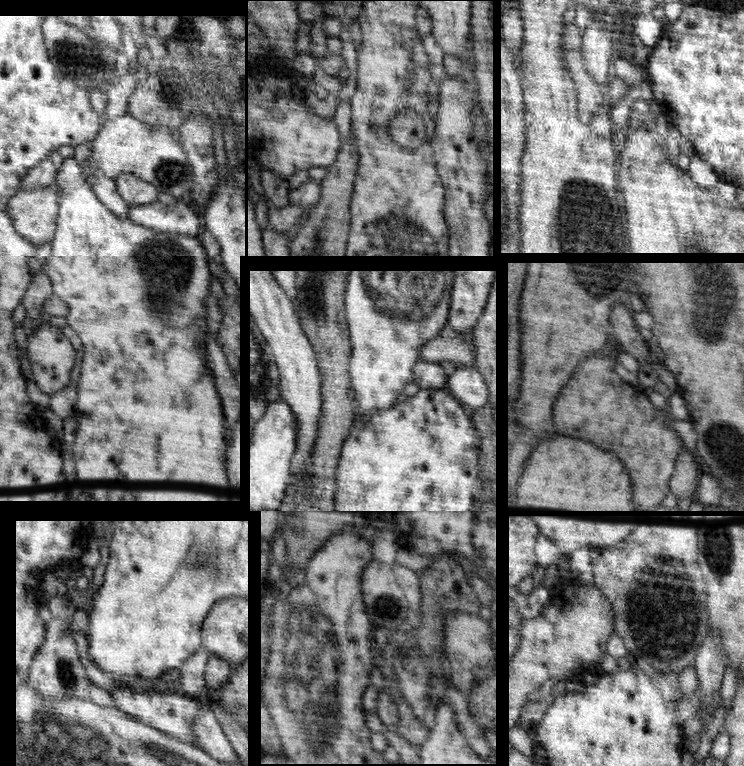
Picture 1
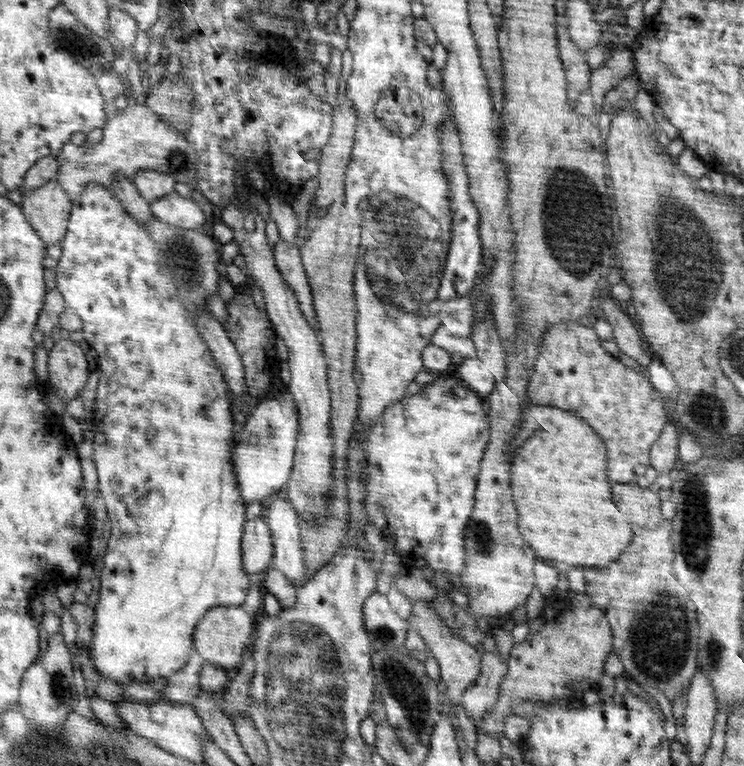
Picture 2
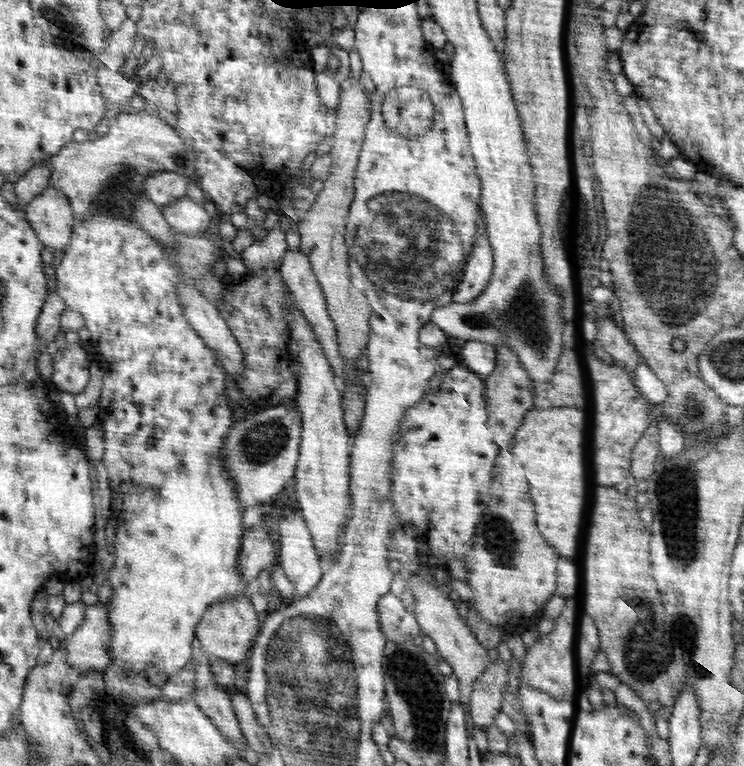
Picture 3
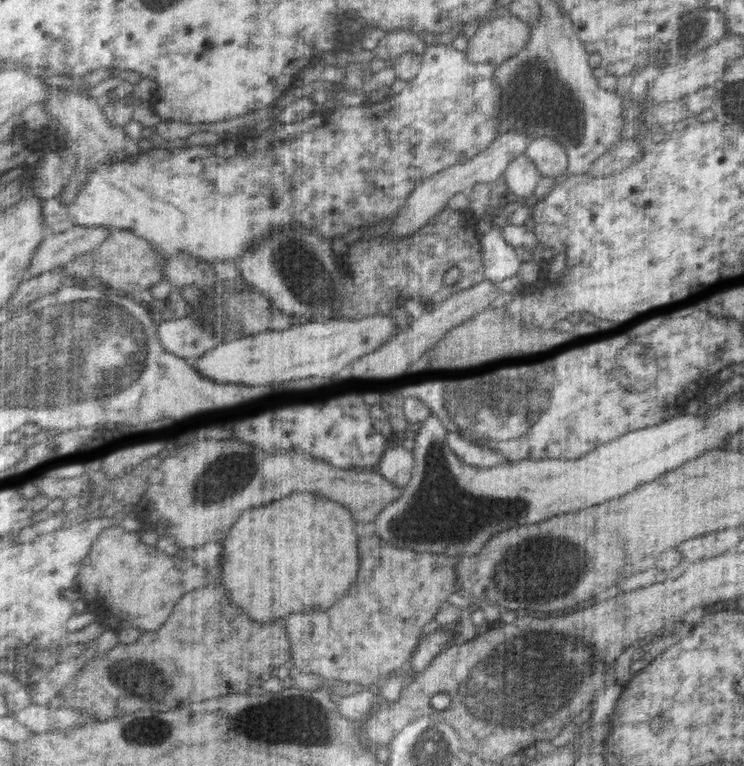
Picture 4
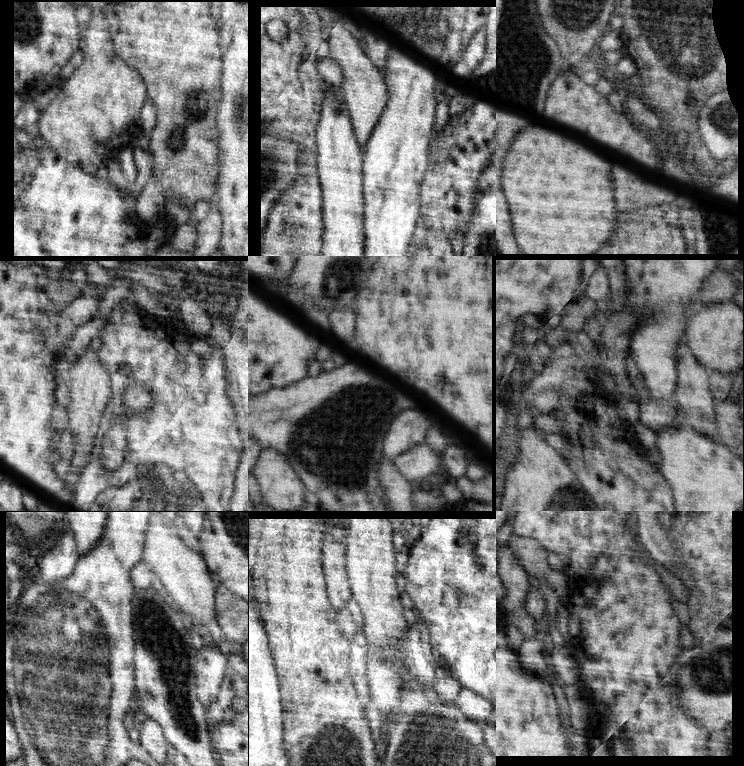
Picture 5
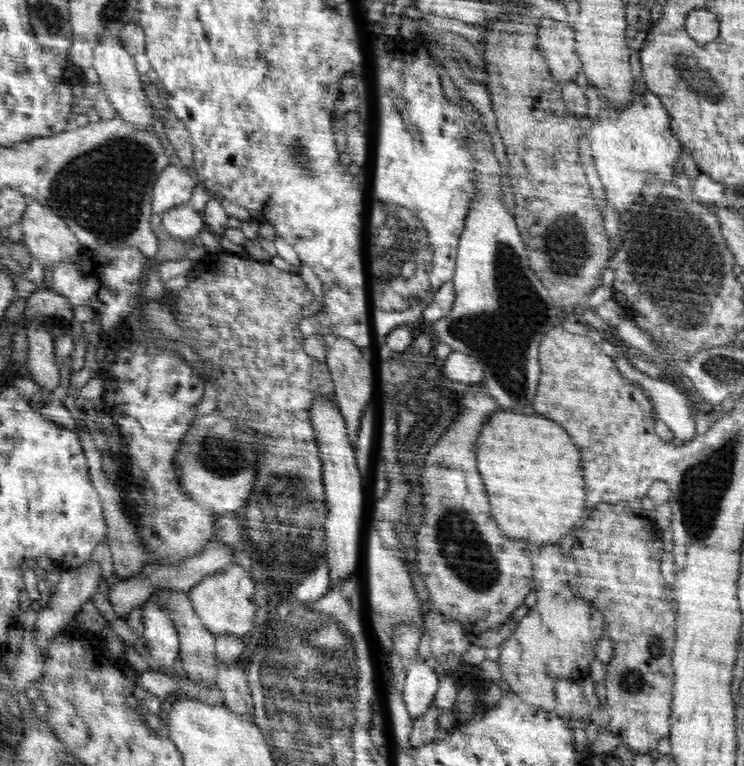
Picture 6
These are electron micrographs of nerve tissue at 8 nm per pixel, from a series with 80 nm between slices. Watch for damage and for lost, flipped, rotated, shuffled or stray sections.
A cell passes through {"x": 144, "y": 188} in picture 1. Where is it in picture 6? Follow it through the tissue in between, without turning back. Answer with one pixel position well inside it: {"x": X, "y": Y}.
{"x": 175, "y": 187}

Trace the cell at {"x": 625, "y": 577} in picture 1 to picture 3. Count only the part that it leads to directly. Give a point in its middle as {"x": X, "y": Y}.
{"x": 607, "y": 572}

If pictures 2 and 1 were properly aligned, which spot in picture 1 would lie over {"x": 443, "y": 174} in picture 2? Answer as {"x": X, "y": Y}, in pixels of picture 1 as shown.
{"x": 448, "y": 190}

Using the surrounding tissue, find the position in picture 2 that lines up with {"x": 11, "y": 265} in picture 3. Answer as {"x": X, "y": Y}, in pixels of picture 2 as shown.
{"x": 7, "y": 266}

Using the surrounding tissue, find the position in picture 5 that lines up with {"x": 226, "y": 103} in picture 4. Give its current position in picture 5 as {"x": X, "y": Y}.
{"x": 547, "y": 744}

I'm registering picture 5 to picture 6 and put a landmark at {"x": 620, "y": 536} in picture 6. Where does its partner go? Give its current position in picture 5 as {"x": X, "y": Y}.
{"x": 644, "y": 247}

